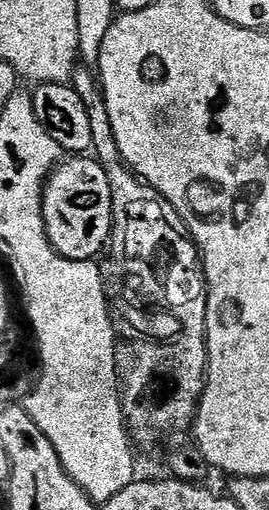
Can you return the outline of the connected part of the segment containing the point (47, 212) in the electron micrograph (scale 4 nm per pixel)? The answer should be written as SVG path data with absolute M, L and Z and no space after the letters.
M69 156L49 175L43 192L43 220L49 242L57 253L71 260L88 262L96 259L97 253L110 241L113 233L113 205L111 204L111 184L107 184L107 172L93 156Z

